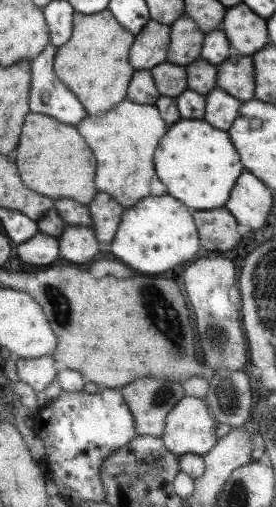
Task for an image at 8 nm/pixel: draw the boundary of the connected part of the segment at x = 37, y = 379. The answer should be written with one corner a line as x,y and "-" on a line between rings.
52,355
36,359
18,358
16,367
20,379
29,383
38,393
56,379
56,360

